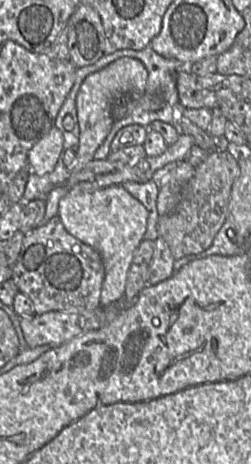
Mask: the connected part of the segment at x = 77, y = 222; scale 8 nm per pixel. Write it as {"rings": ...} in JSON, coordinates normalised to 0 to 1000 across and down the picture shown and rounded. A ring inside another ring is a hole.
{"rings":[[[482,399],[375,412],[271,409],[235,433],[231,468],[275,504],[378,537],[414,569],[398,659],[486,644],[534,543],[574,515],[594,457]]]}

